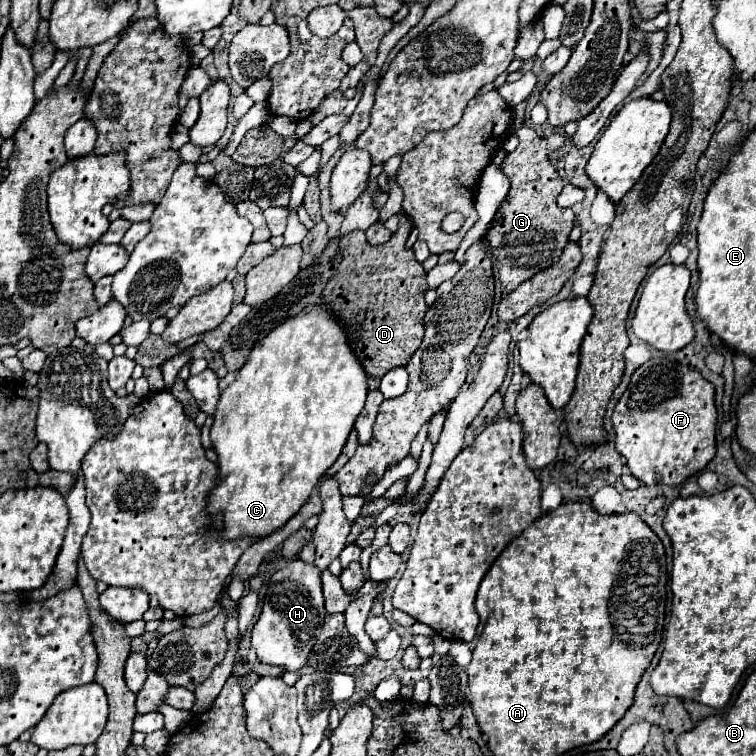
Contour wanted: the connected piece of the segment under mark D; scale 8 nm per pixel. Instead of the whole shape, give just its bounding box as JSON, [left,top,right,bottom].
[322,212,428,378]

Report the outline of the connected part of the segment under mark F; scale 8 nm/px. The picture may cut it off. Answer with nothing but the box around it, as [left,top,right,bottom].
[614,360,716,486]

